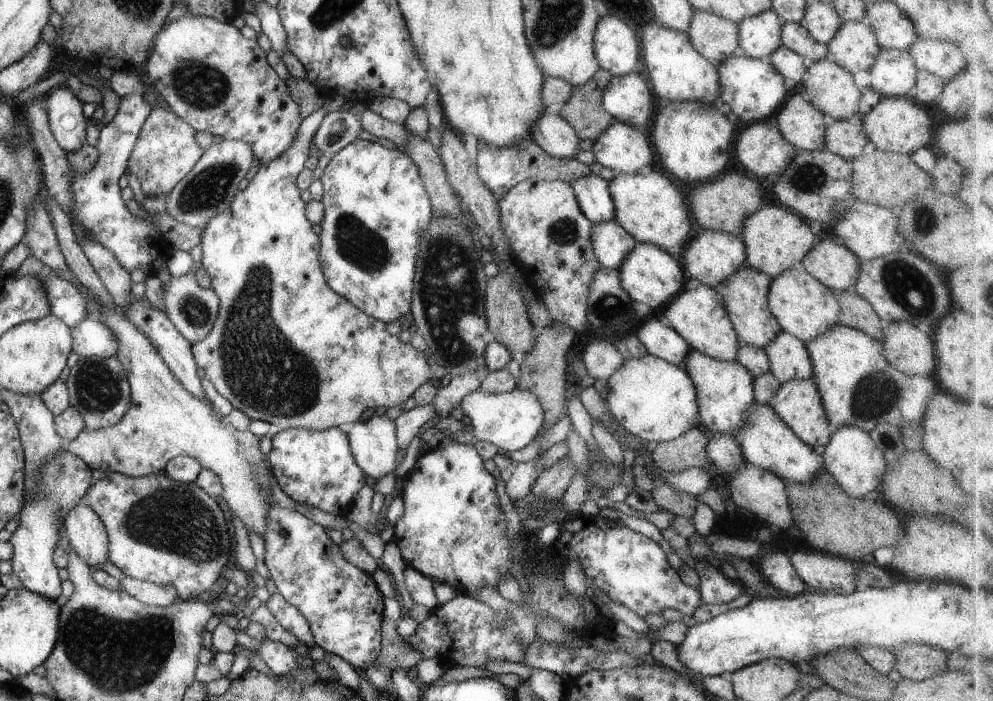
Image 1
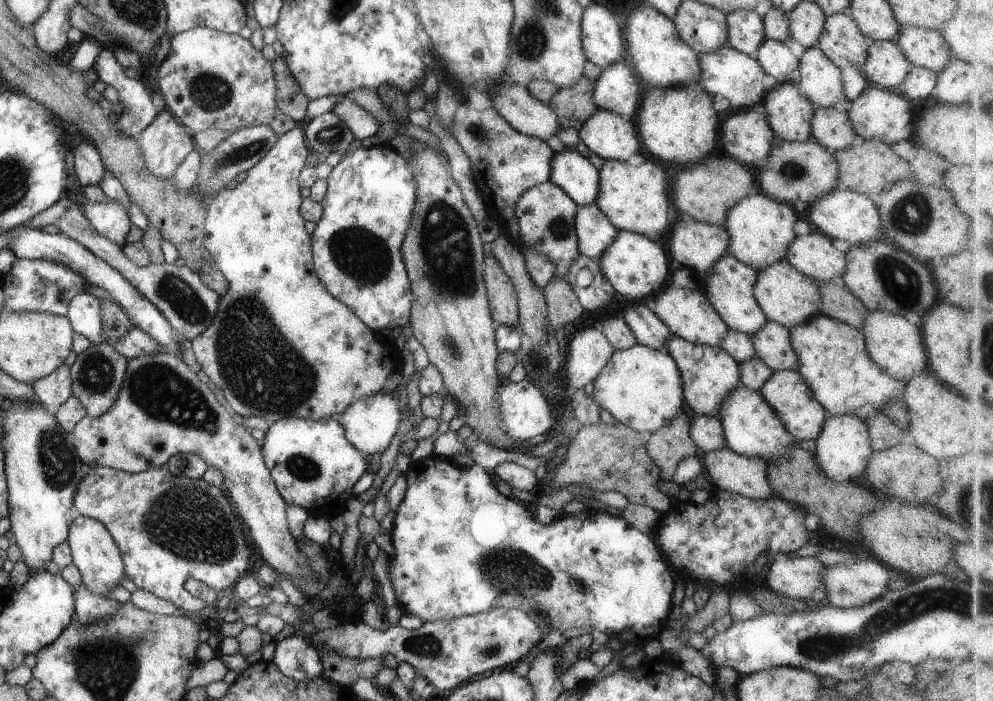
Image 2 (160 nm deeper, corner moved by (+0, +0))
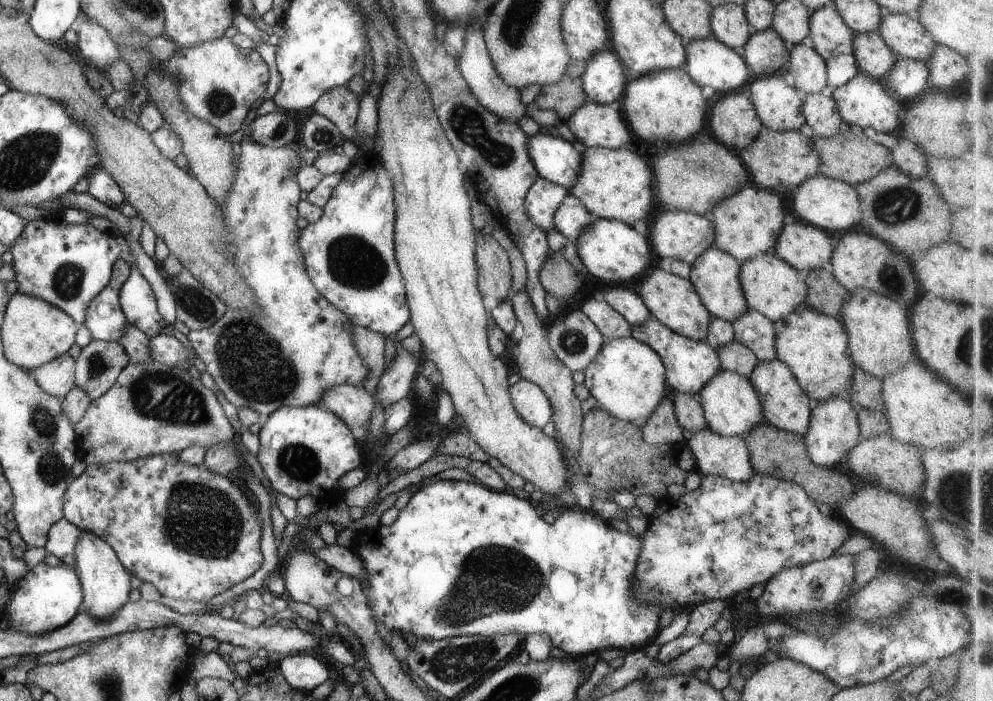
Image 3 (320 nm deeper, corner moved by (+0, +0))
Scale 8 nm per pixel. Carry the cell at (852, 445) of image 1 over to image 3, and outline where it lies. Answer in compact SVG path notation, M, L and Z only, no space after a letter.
M842 396L812 402L808 432L803 436L808 458L824 468L847 462L847 454L860 442L860 431L856 408Z

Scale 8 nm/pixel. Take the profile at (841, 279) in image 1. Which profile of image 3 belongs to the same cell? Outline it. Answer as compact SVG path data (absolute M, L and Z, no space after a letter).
M796 220L792 224L784 225L783 230L780 230L780 236L778 236L773 252L778 258L806 274L809 270L831 262L833 246L833 236L828 232Z

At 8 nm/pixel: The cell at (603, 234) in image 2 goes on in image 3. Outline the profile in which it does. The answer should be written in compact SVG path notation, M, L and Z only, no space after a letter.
M568 193L554 213L555 228L565 234L575 244L579 241L578 235L588 226L595 223L596 216L590 214L576 195Z

